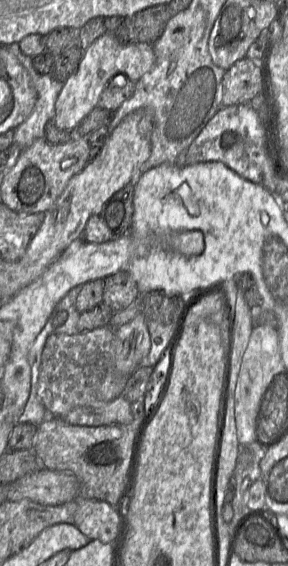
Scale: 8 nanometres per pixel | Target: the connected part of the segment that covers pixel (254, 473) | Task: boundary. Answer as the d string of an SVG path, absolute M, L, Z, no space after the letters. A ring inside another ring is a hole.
M258 440L240 445L234 475L231 481L231 485L235 489L231 503L234 514L232 520L229 522L229 531L232 538L235 536L238 520L250 512L247 508L249 490L252 484L261 478L260 463L265 453L266 447Z

